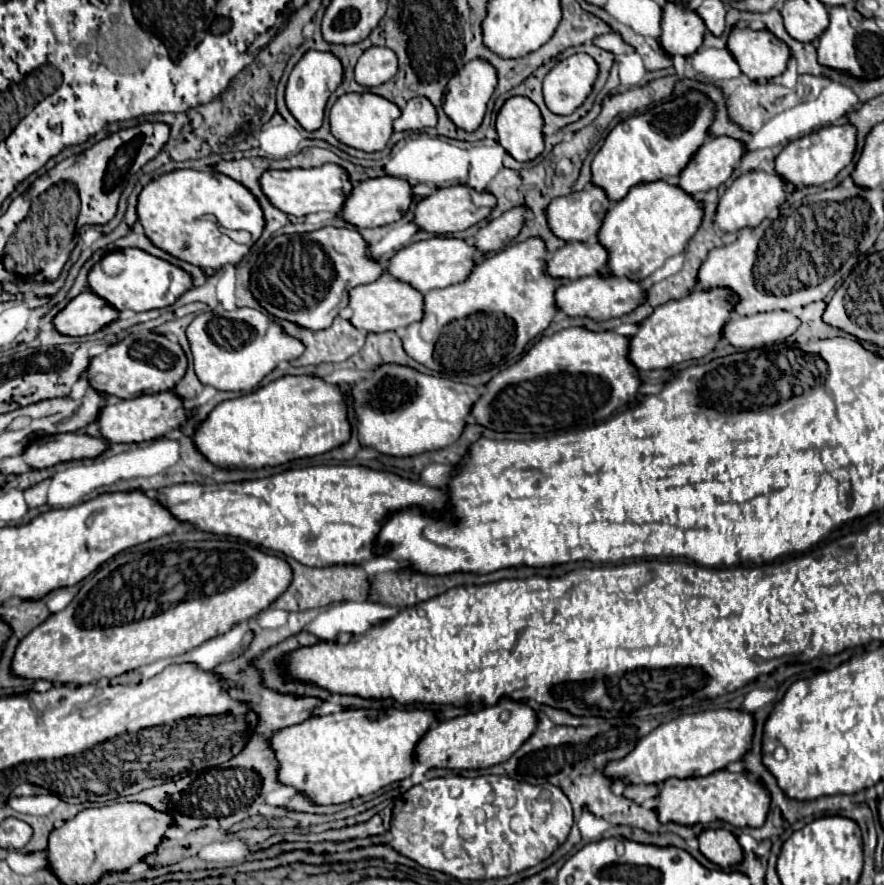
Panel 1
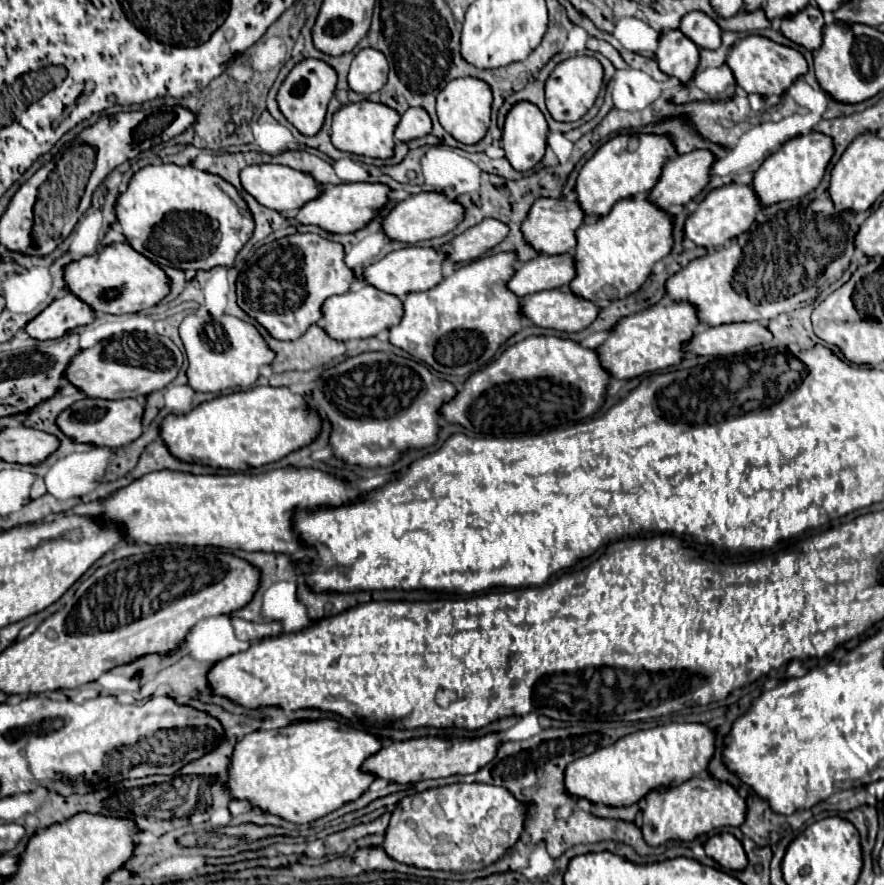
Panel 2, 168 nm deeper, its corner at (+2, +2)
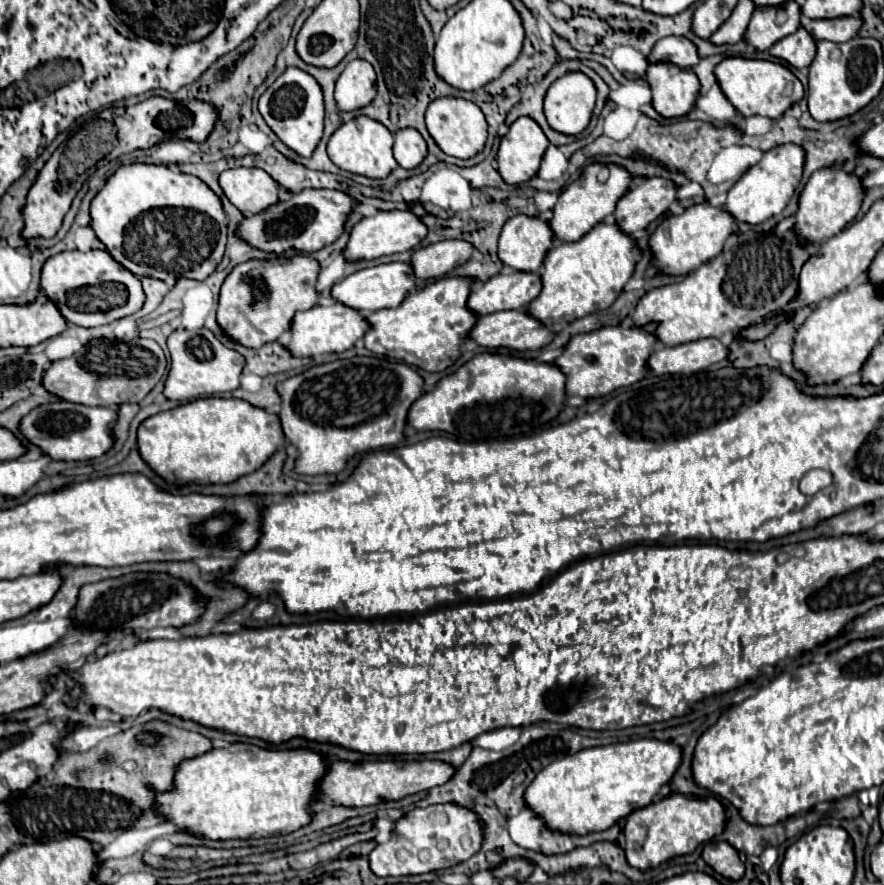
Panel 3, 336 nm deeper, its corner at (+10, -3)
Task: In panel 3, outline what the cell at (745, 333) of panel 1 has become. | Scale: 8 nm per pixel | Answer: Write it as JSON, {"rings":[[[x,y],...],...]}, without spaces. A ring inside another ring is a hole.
{"rings":[[[697,339],[689,343],[681,343],[675,347],[669,345],[657,345],[663,349],[655,349],[649,357],[649,365],[657,375],[665,373],[697,373],[707,369],[713,363],[719,363],[729,357],[727,345],[723,345],[719,339]]]}

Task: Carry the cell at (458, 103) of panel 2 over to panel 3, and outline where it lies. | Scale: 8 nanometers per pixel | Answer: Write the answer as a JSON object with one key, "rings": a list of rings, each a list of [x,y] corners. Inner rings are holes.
{"rings":[[[437,97],[437,101],[431,101],[425,113],[425,123],[435,139],[435,143],[445,151],[447,155],[459,157],[459,159],[469,159],[483,151],[485,141],[487,141],[487,121],[481,109],[467,99],[461,97]]]}

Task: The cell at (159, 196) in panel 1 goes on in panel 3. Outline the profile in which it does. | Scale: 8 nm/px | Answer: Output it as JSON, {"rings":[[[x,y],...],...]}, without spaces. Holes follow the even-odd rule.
{"rings":[[[135,163],[119,167],[91,201],[91,227],[107,251],[137,277],[155,277],[173,285],[177,279],[205,279],[223,259],[227,245],[227,217],[221,199],[199,177],[173,173],[165,165]]]}

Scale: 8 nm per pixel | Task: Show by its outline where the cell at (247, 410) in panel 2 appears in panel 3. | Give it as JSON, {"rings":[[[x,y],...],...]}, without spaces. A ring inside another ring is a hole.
{"rings":[[[205,397],[145,419],[137,431],[145,463],[171,483],[231,483],[259,469],[283,443],[277,415],[243,399]]]}

